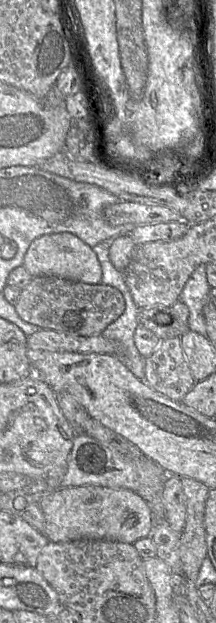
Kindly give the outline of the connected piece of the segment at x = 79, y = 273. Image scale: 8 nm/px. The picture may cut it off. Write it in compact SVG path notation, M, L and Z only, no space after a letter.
M69 232L42 235L30 244L23 266L32 277L56 276L86 284L101 284L102 268L94 250Z

